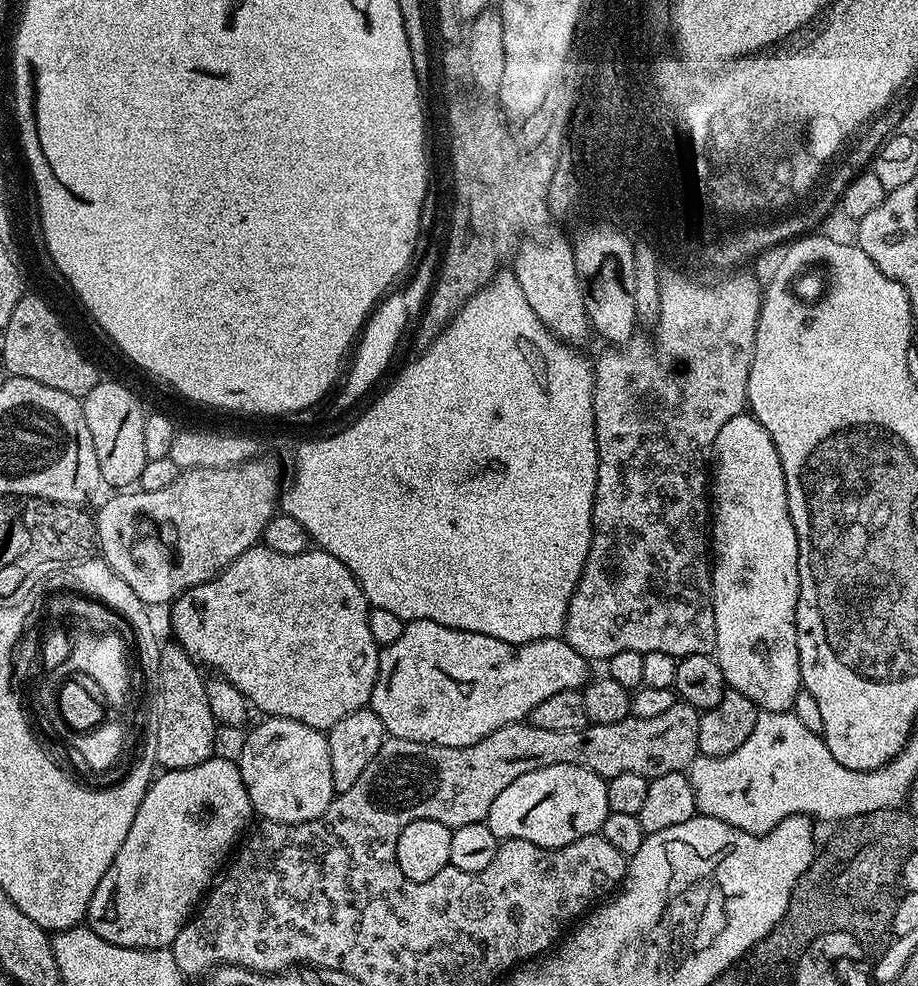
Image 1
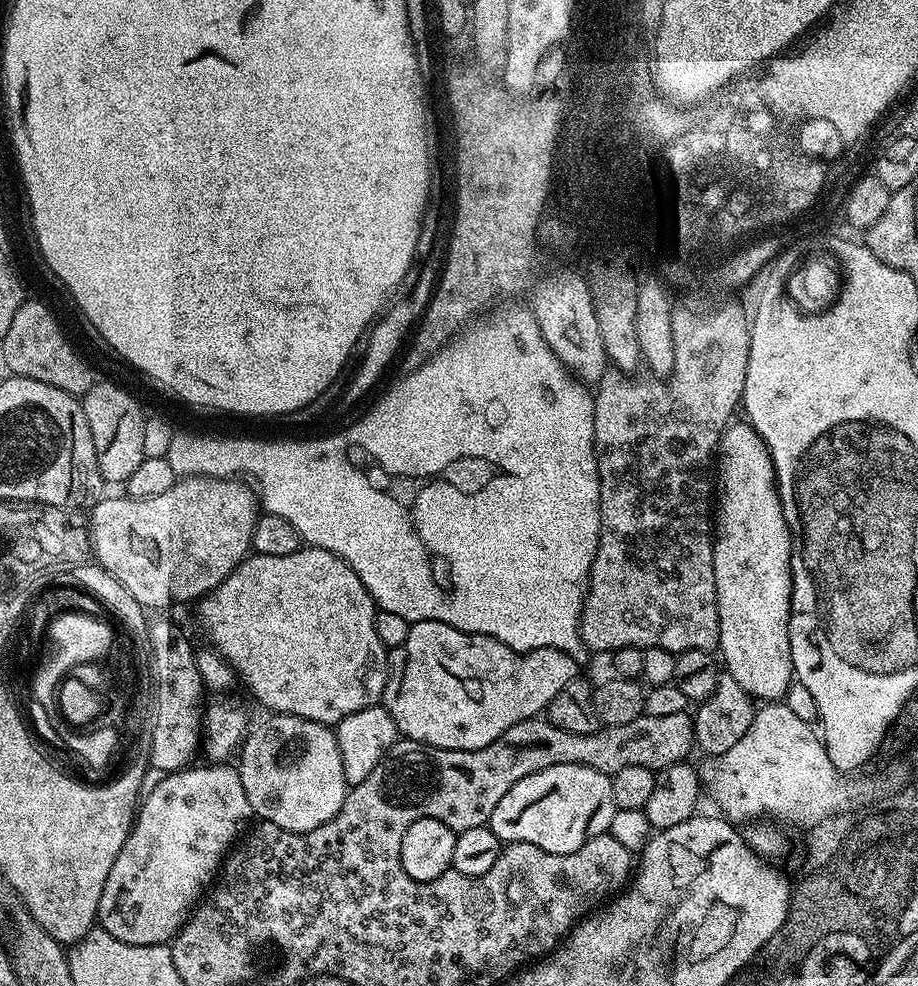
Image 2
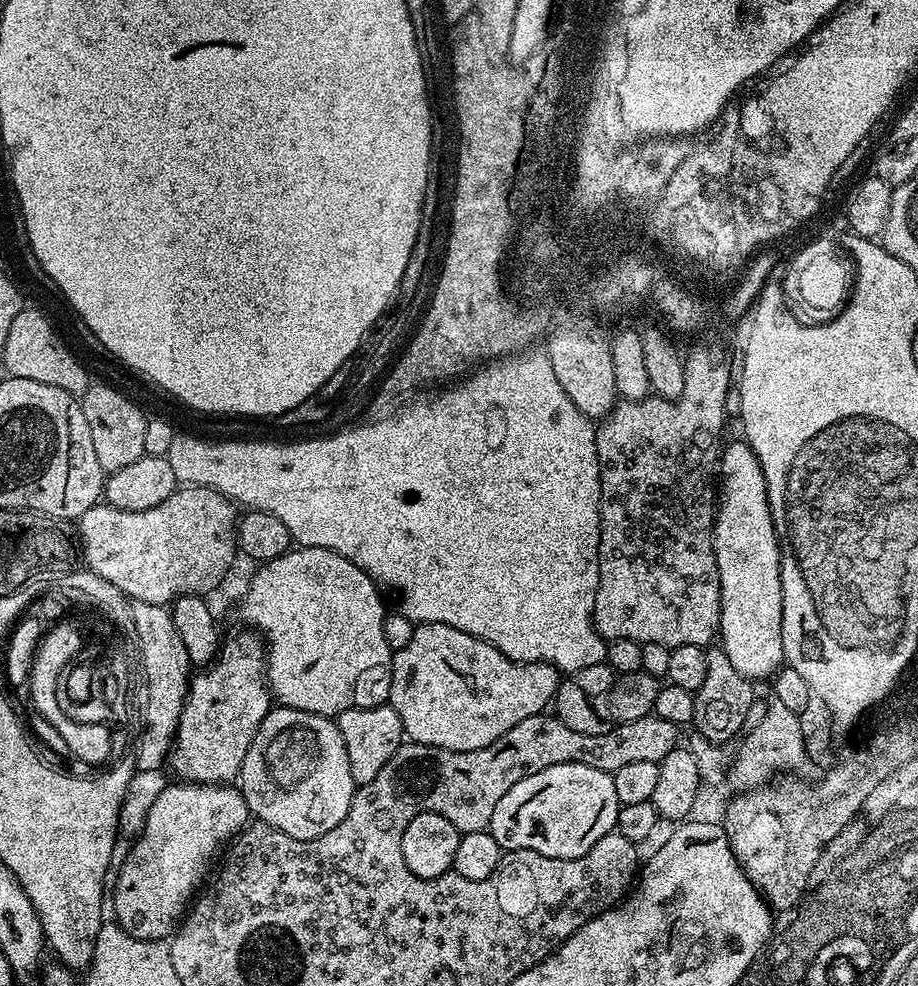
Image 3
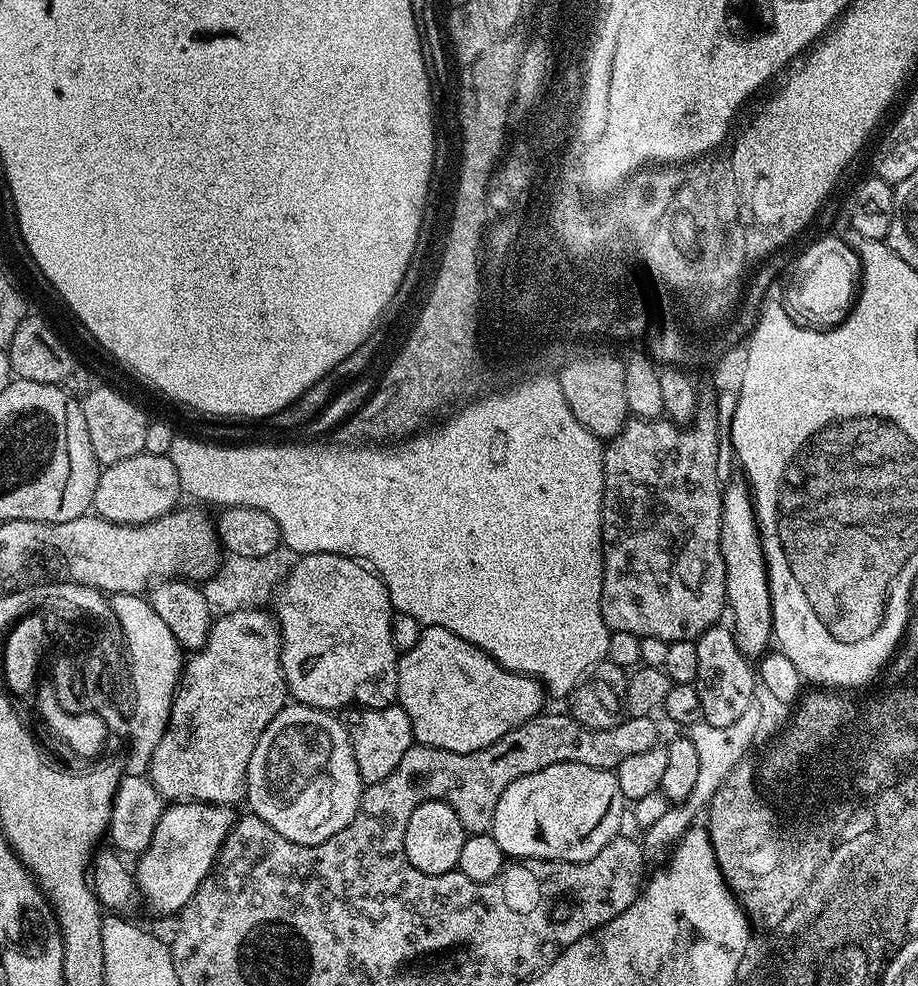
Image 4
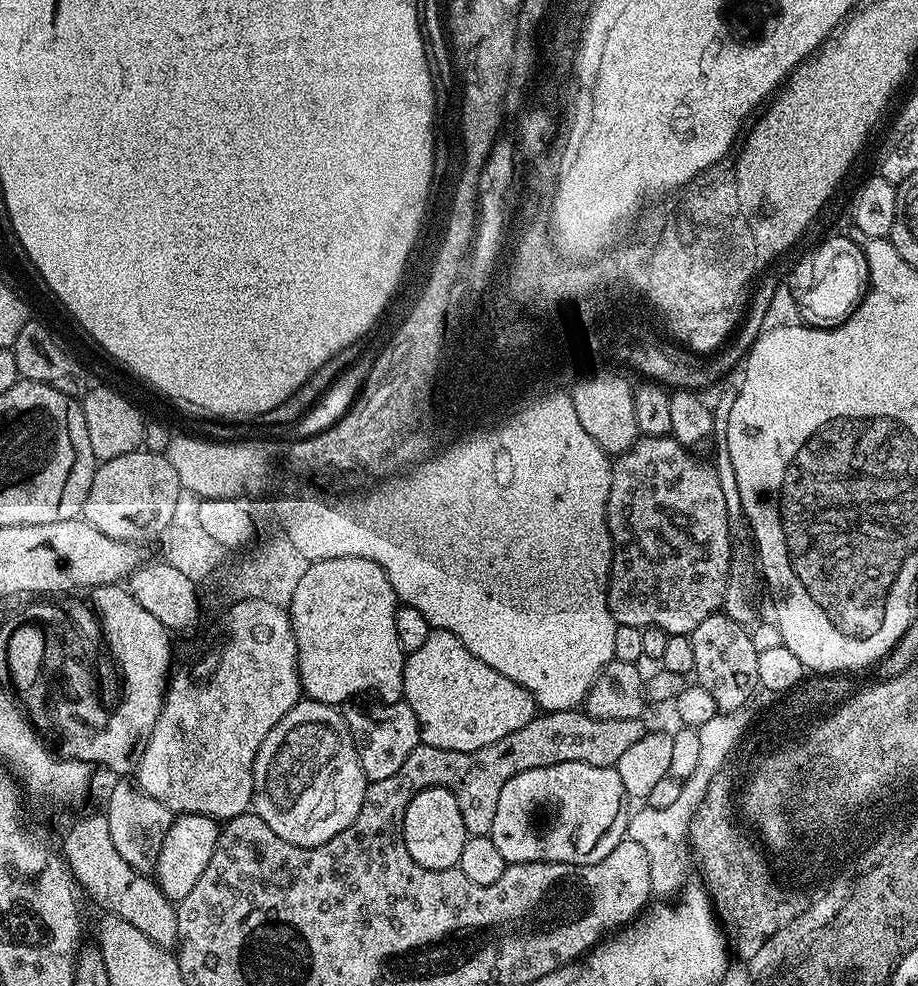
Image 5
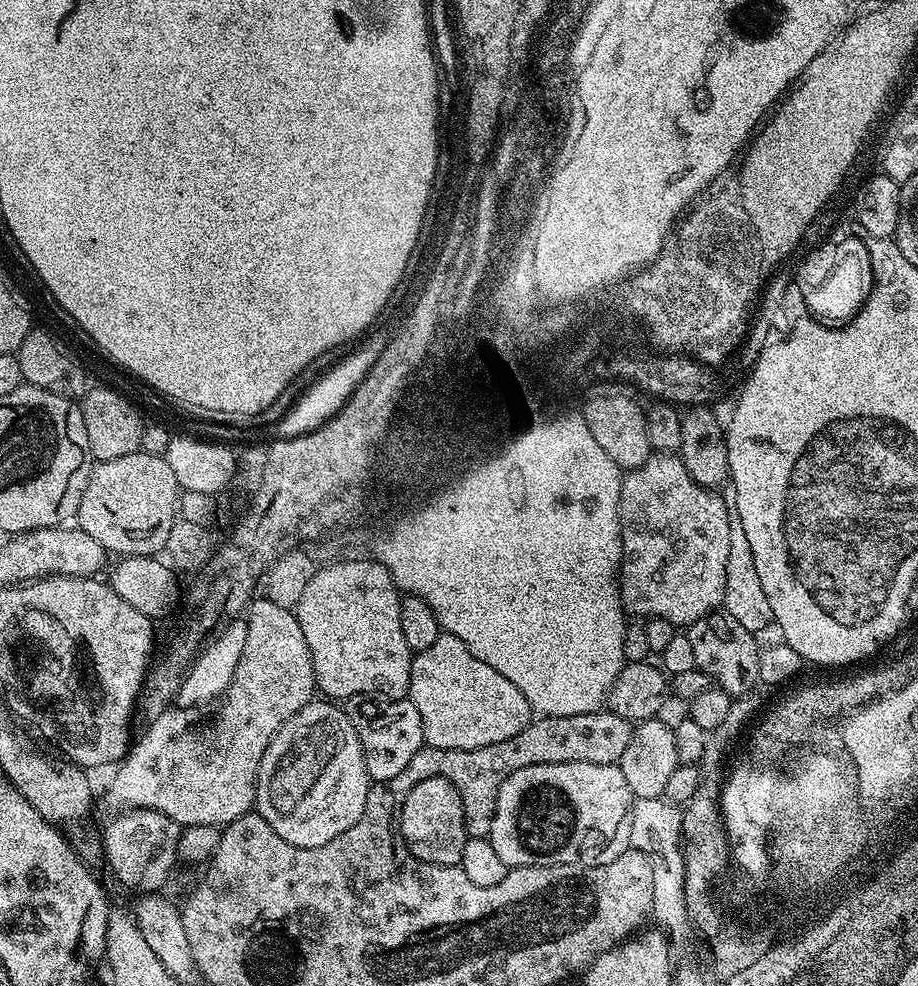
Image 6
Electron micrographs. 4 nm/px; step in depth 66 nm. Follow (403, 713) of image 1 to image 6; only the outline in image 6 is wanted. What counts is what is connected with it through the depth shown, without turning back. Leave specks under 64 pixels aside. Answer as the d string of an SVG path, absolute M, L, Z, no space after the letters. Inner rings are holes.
M447 634L439 636L434 646L426 646L426 650L413 655L407 699L412 700L418 709L418 715L422 718L424 742L430 748L474 750L494 742L506 742L506 738L514 738L514 734L521 732L534 716L532 707L526 702L522 690L514 686L514 682L502 678L494 666L478 662L478 658L466 650L461 640Z

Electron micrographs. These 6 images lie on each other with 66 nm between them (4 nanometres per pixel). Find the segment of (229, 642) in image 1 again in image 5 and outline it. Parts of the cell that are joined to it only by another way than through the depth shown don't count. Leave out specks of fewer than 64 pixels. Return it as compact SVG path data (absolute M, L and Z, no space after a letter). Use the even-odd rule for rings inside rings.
M326 558L313 560L298 586L286 611L292 617L292 633L296 639L296 661L300 671L300 690L309 700L340 706L343 700L376 688L385 704L399 704L404 695L404 661L406 653L398 646L394 614L398 601L390 578L378 562L366 558Z

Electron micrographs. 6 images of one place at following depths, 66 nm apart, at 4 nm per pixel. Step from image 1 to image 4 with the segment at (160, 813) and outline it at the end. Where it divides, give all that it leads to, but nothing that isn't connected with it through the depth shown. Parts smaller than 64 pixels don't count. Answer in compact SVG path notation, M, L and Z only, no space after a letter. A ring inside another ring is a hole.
M172 802L165 807L158 818L158 826L154 830L154 838L150 838L150 846L139 853L137 864L134 864L136 887L142 900L145 900L156 912L172 912L179 914L194 898L198 886L208 877L209 870L216 862L216 855L233 826L233 809L222 804L198 804L195 802Z

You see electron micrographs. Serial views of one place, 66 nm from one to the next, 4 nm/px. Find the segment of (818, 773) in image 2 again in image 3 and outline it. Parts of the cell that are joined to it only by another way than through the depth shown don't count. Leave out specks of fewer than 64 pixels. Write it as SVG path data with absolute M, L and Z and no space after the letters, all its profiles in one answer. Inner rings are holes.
M769 703L765 718L747 729L746 735L739 741L740 749L737 750L736 756L734 752L731 757L726 780L728 784L732 783L736 787L737 793L751 792L753 788L771 781L778 768L792 768L804 761L800 737L806 732L800 726L800 719L798 713L787 706Z

